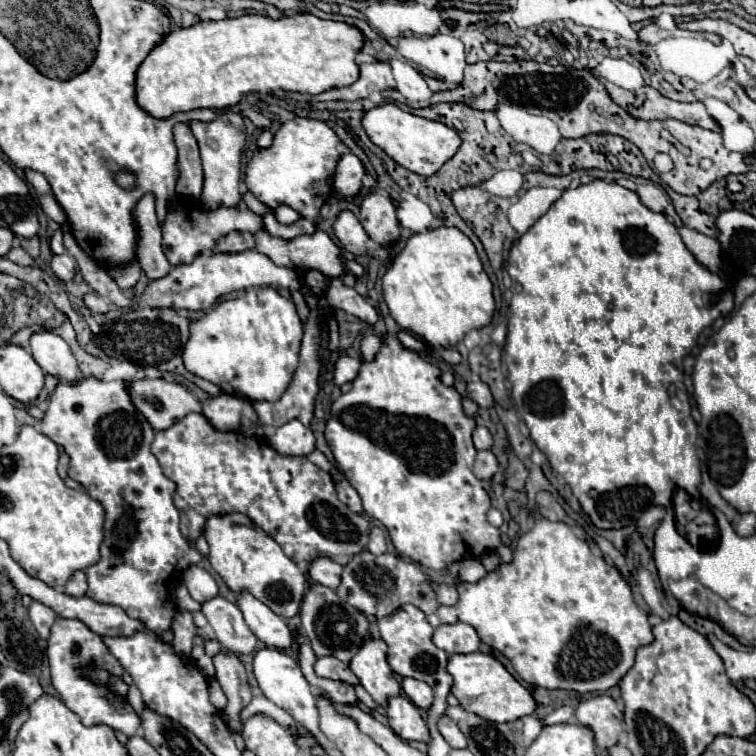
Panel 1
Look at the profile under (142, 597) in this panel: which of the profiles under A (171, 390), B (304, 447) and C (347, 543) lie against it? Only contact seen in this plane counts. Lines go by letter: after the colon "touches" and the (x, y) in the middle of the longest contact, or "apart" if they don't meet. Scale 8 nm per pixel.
A: touches (139, 410)
B: apart
C: touches (173, 492)

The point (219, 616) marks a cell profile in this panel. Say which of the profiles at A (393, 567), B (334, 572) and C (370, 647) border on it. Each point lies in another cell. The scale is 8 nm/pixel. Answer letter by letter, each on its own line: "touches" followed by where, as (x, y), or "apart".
A: apart
B: apart
C: apart

